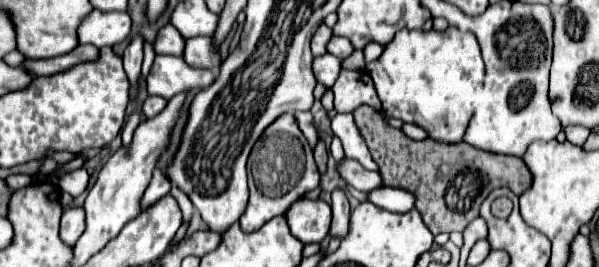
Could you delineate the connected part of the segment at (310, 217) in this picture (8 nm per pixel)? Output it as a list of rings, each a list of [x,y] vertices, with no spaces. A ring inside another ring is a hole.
[[[299,200],[285,214],[291,234],[303,244],[321,242],[329,234],[331,224],[331,206],[323,200]]]

